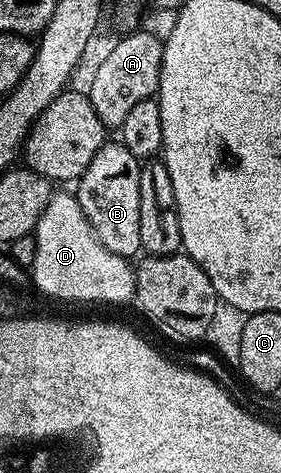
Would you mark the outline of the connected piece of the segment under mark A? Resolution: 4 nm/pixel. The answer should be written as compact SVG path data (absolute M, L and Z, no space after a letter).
M133 32L123 37L104 56L87 87L90 103L103 126L109 130L118 130L134 104L158 93L162 55L163 42L160 37L158 39L151 32Z

